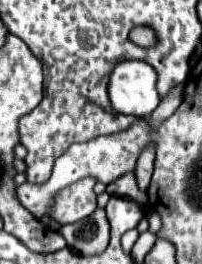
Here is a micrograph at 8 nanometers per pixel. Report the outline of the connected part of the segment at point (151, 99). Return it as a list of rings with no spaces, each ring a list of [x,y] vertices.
[[[145,61],[117,63],[107,83],[111,107],[123,115],[151,115],[161,101],[155,89],[155,81],[157,75]]]

